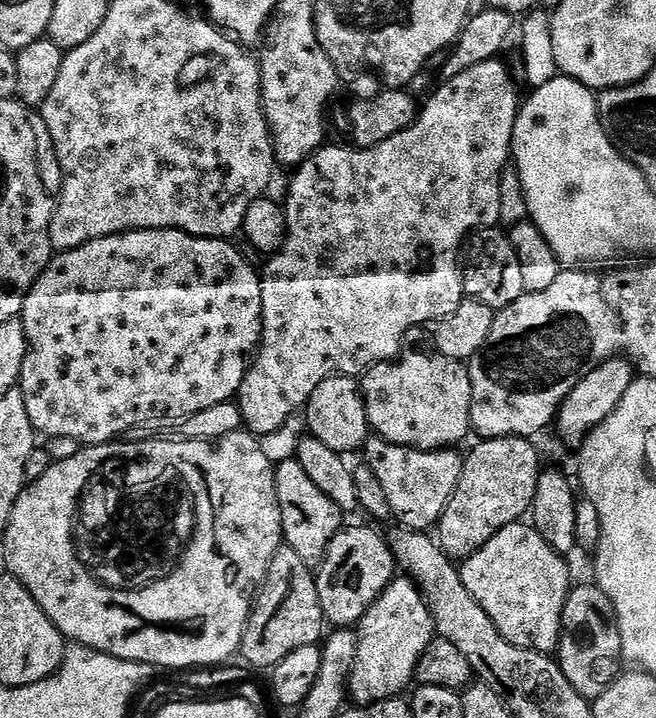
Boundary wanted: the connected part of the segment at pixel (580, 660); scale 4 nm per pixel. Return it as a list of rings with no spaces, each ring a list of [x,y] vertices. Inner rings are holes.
[[[573,587],[568,593],[564,607],[563,647],[558,652],[558,663],[564,669],[571,687],[573,684],[576,688],[603,690],[610,688],[622,675],[626,640],[620,635],[620,619],[612,599],[600,587],[591,587]]]

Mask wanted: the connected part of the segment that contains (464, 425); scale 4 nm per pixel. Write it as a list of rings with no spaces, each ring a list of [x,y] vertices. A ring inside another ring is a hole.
[[[439,354],[420,356],[416,364],[417,368],[406,365],[400,381],[386,389],[384,396],[367,401],[369,413],[375,414],[375,435],[391,444],[420,448],[423,452],[460,446],[456,444],[470,436],[472,426],[472,379],[468,368],[459,360]],[[376,412],[380,413],[376,416]]]

